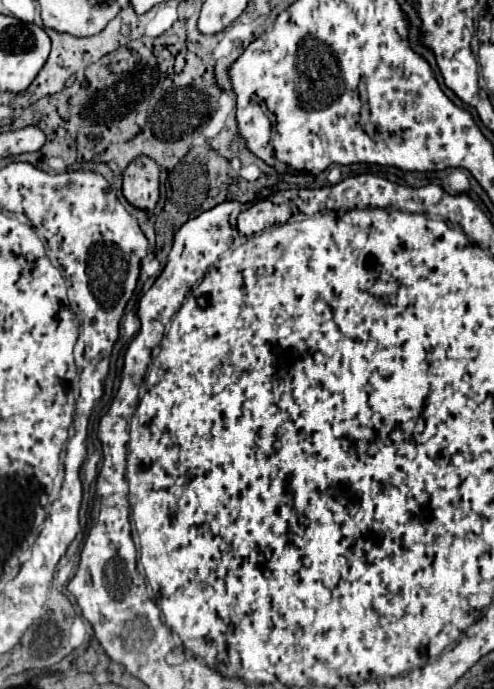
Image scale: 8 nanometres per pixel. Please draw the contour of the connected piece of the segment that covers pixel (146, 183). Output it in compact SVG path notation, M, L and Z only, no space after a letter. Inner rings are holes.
M146 155L136 157L124 171L124 197L140 207L154 209L160 195L160 167Z

